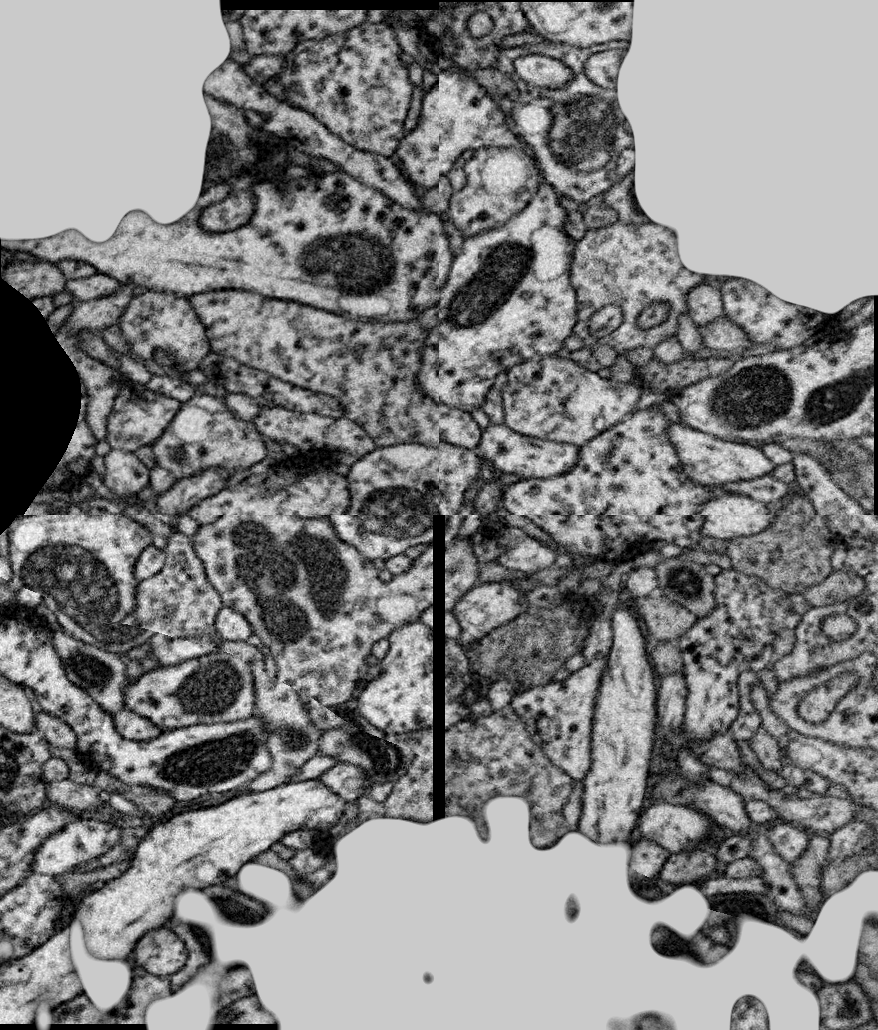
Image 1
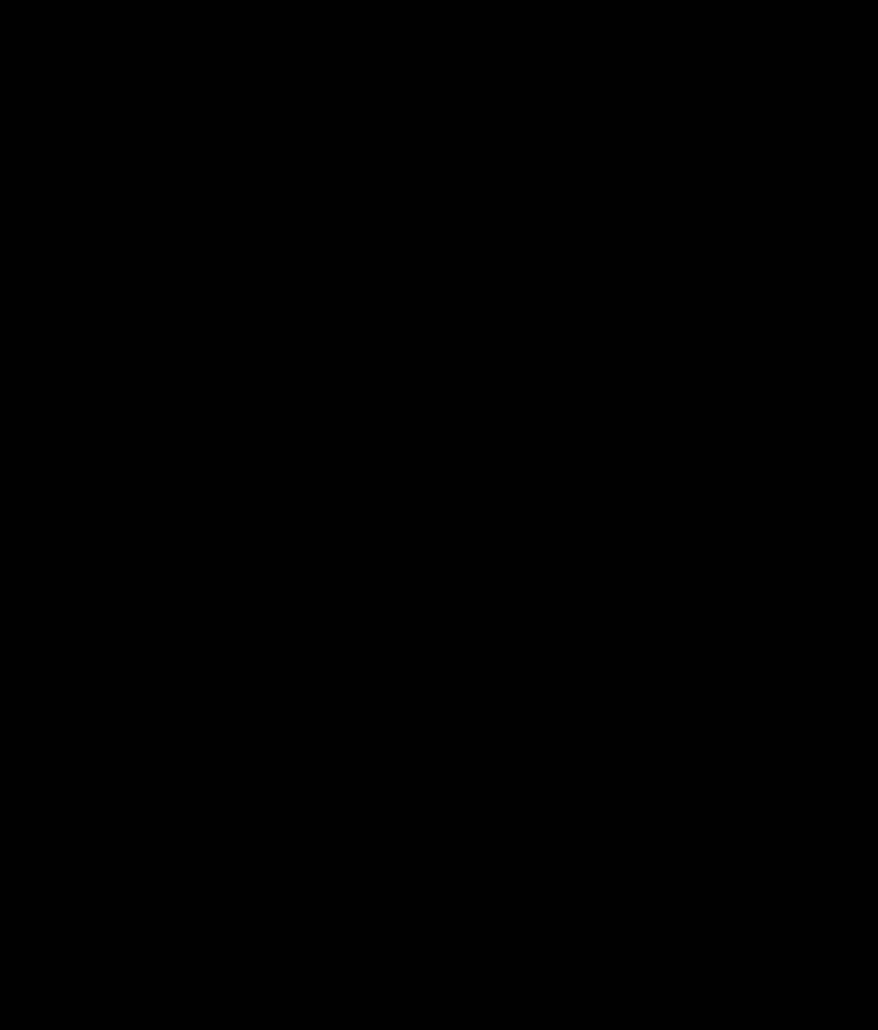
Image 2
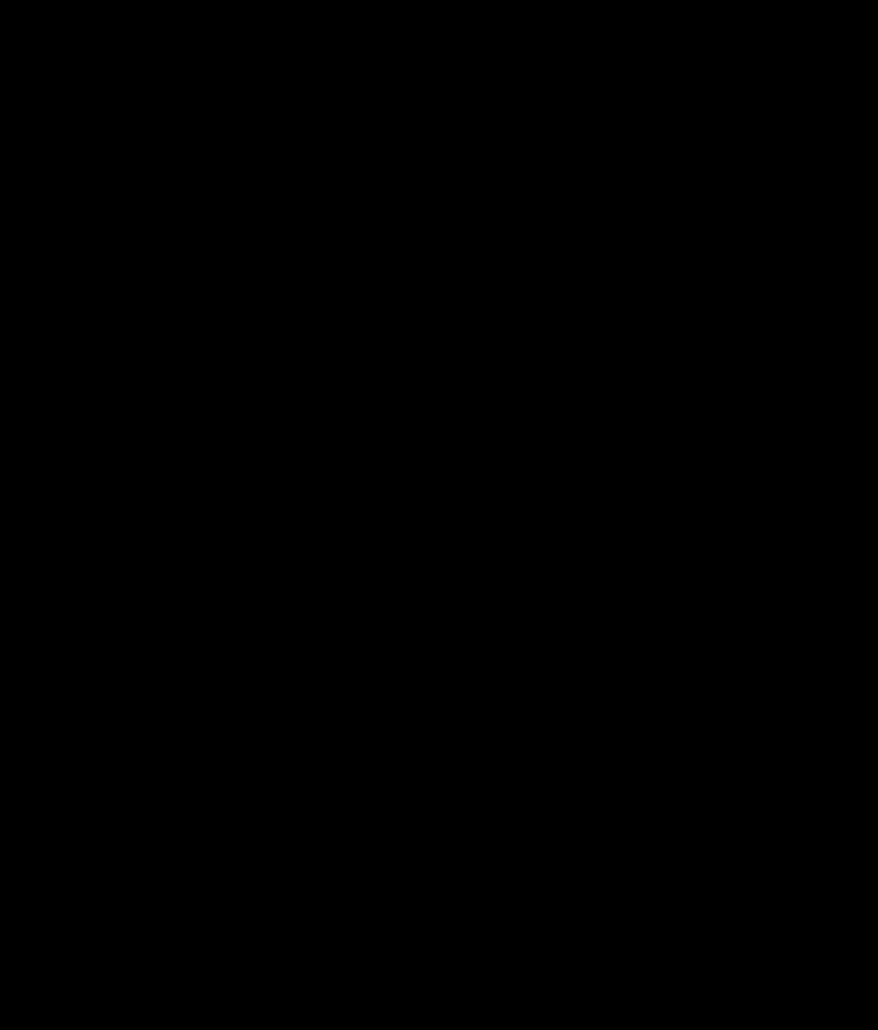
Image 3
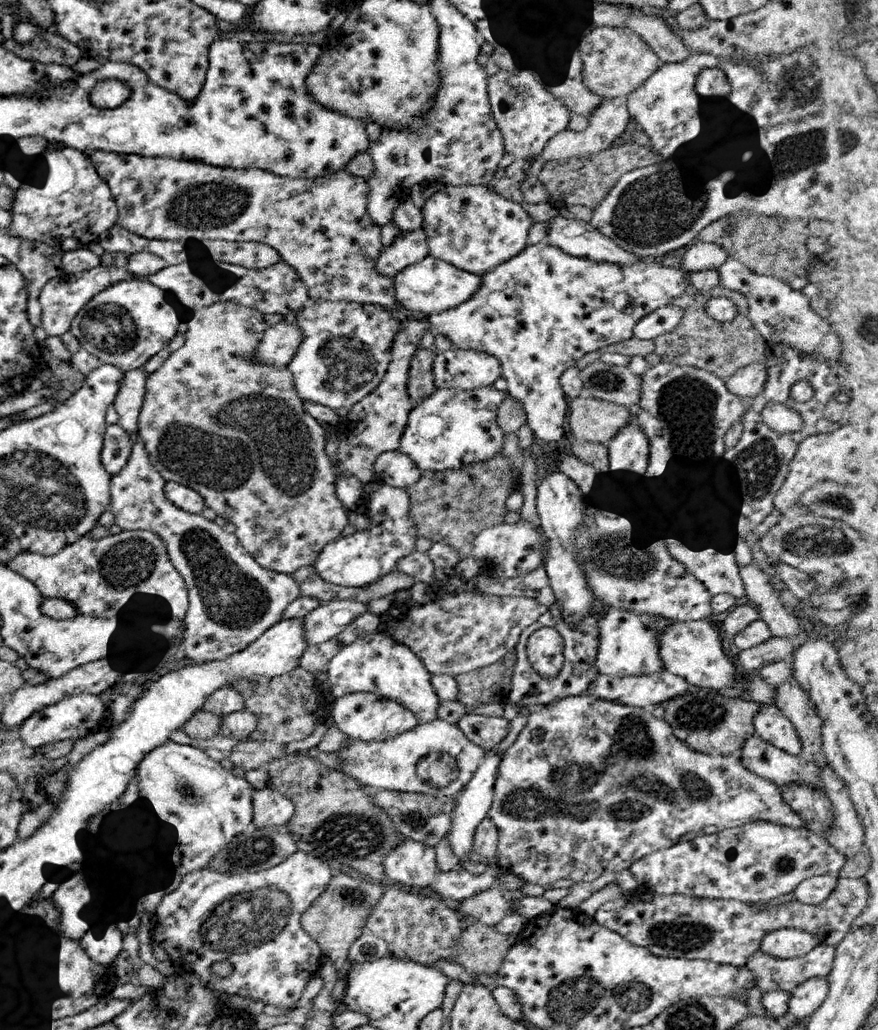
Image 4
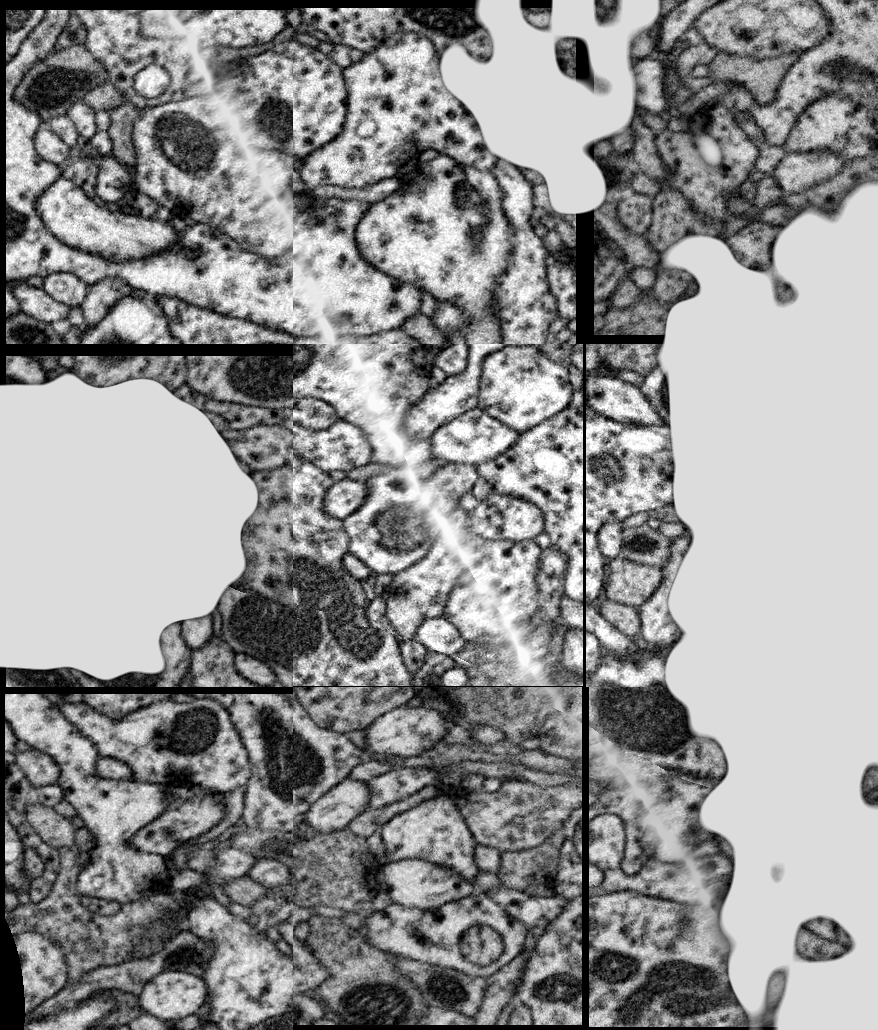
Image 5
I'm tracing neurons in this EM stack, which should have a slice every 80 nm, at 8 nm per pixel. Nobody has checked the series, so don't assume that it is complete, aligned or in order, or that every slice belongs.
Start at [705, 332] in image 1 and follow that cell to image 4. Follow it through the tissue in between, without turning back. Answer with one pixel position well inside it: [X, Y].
[608, 121]

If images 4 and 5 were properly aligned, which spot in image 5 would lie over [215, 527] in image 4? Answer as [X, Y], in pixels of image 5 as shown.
[286, 700]

